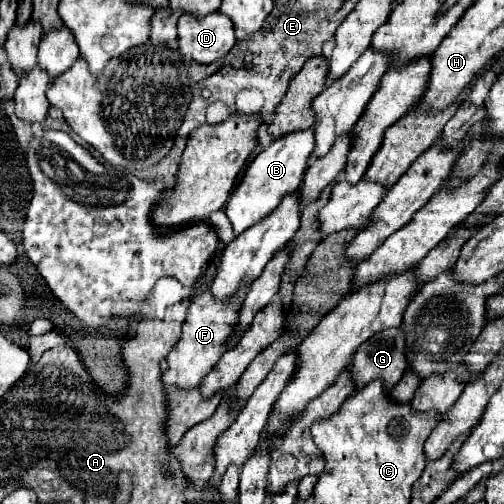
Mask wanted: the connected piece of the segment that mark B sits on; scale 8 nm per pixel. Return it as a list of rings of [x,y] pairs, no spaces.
[[[314,128],[308,130],[296,130],[286,136],[276,138],[268,148],[264,148],[248,166],[244,172],[240,184],[230,194],[230,200],[226,204],[226,214],[234,226],[234,234],[242,234],[246,228],[254,226],[262,218],[266,218],[284,198],[284,194],[294,192],[300,188],[304,180],[304,172],[308,168],[308,160],[314,152],[316,140],[314,140]]]

